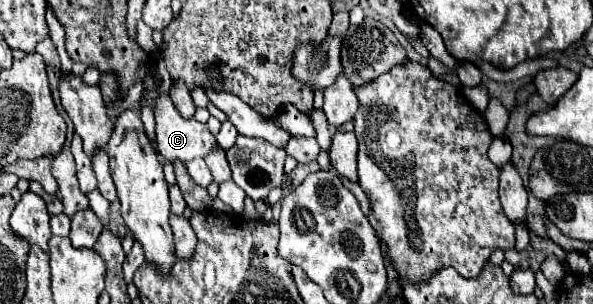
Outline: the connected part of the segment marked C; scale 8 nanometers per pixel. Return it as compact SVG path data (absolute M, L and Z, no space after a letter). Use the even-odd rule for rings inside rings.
M160 95L154 103L154 117L156 117L156 151L170 163L174 161L190 161L196 157L208 155L214 147L218 147L216 137L208 131L206 123L198 123L196 119L184 119L178 115L178 109L174 107L170 95Z

